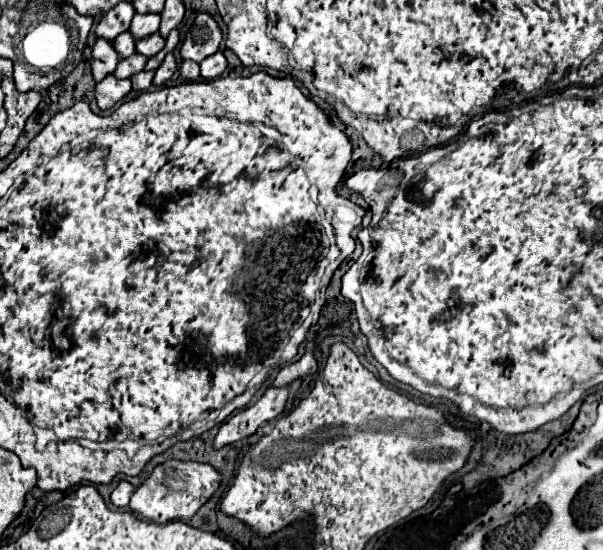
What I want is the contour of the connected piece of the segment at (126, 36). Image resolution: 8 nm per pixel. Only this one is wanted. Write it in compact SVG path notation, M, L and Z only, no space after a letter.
M124 32L120 34L116 40L114 40L114 50L120 58L128 58L134 54L134 38L130 32Z

